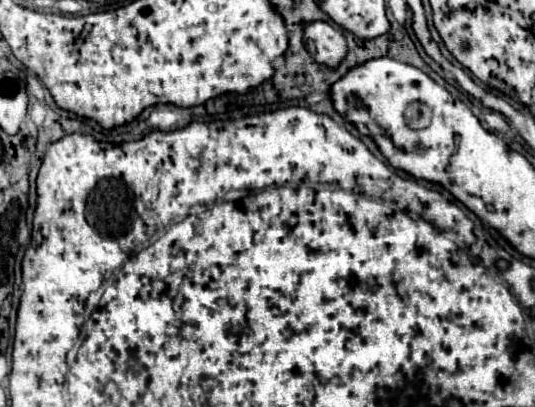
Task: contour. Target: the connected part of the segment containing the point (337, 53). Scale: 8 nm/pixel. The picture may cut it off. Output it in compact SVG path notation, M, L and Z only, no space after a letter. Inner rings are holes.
M315 21L305 27L305 47L309 55L325 67L339 67L347 55L343 33L325 21Z

